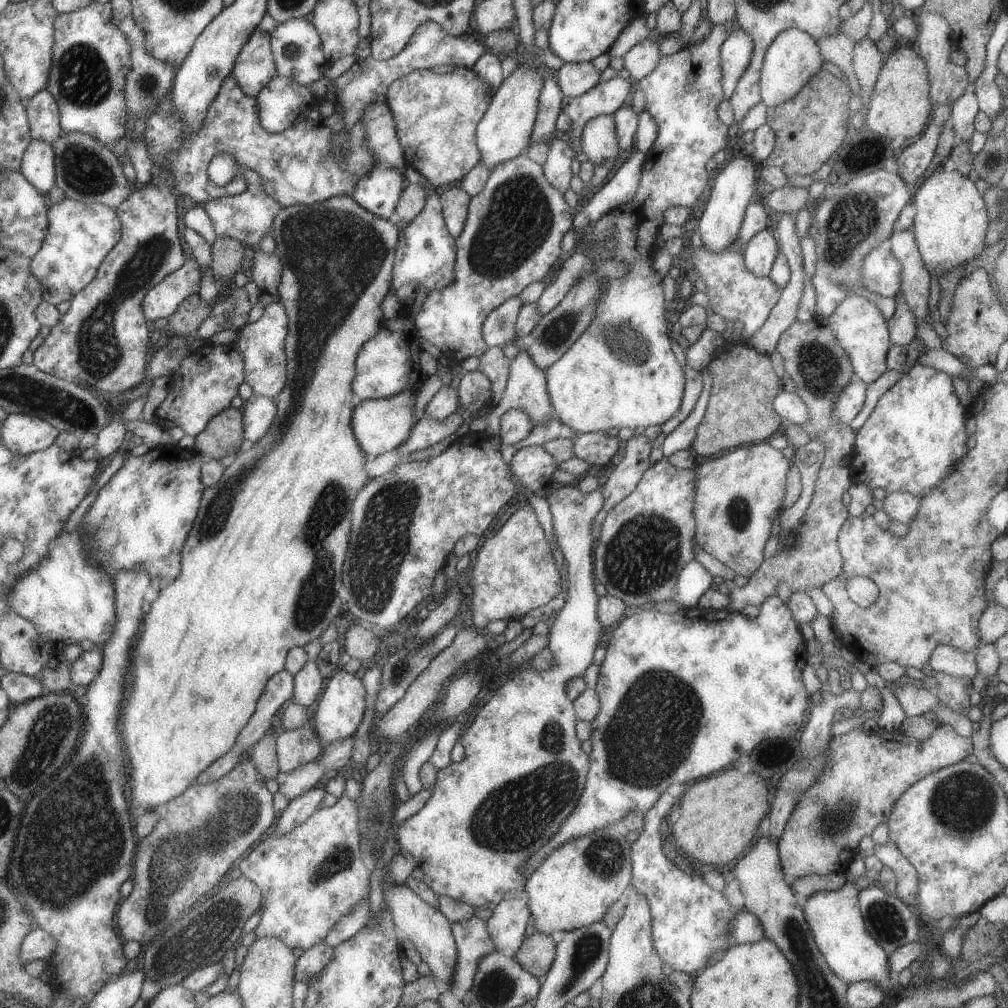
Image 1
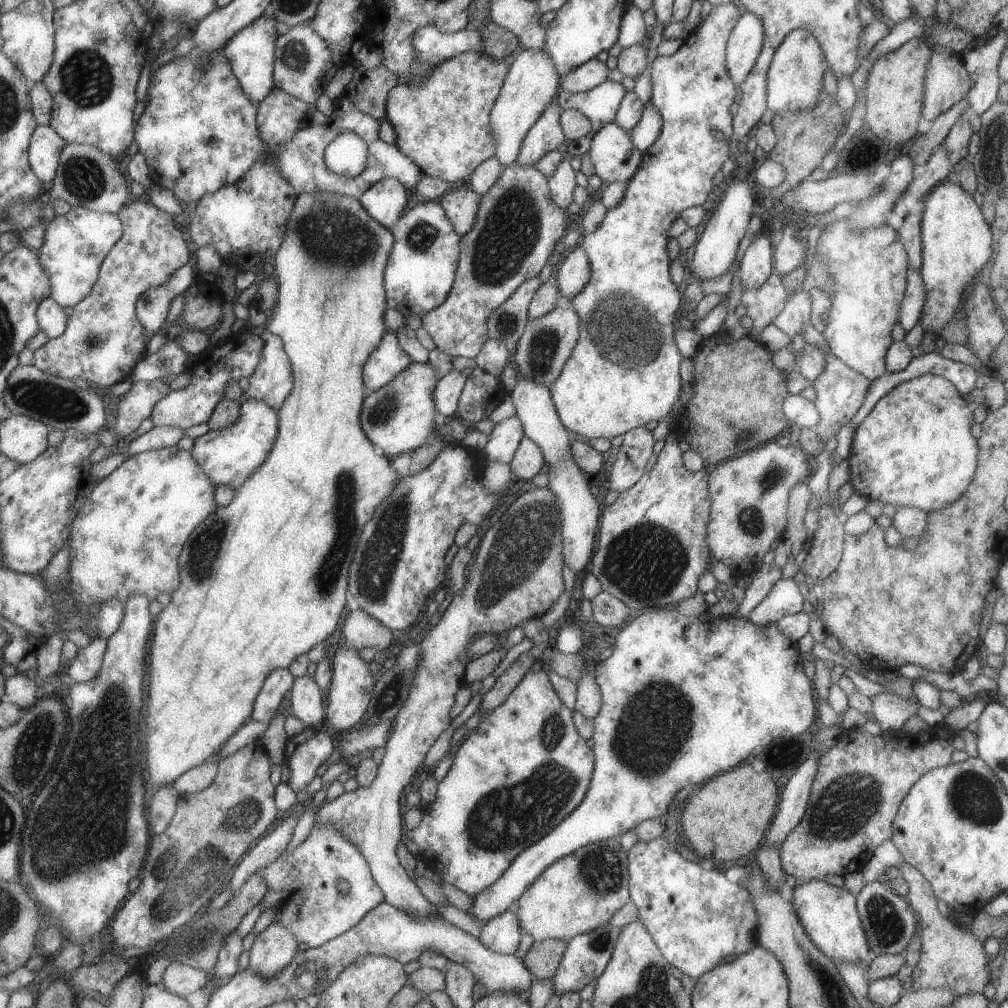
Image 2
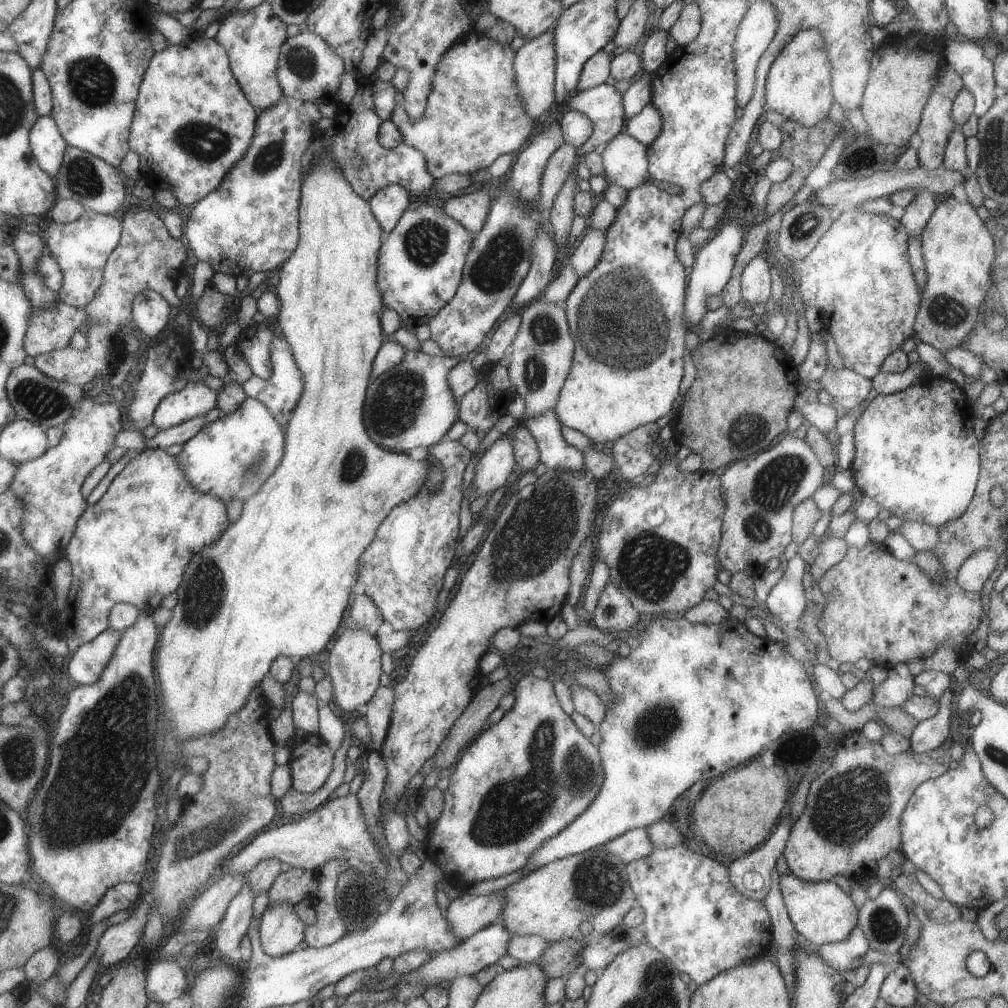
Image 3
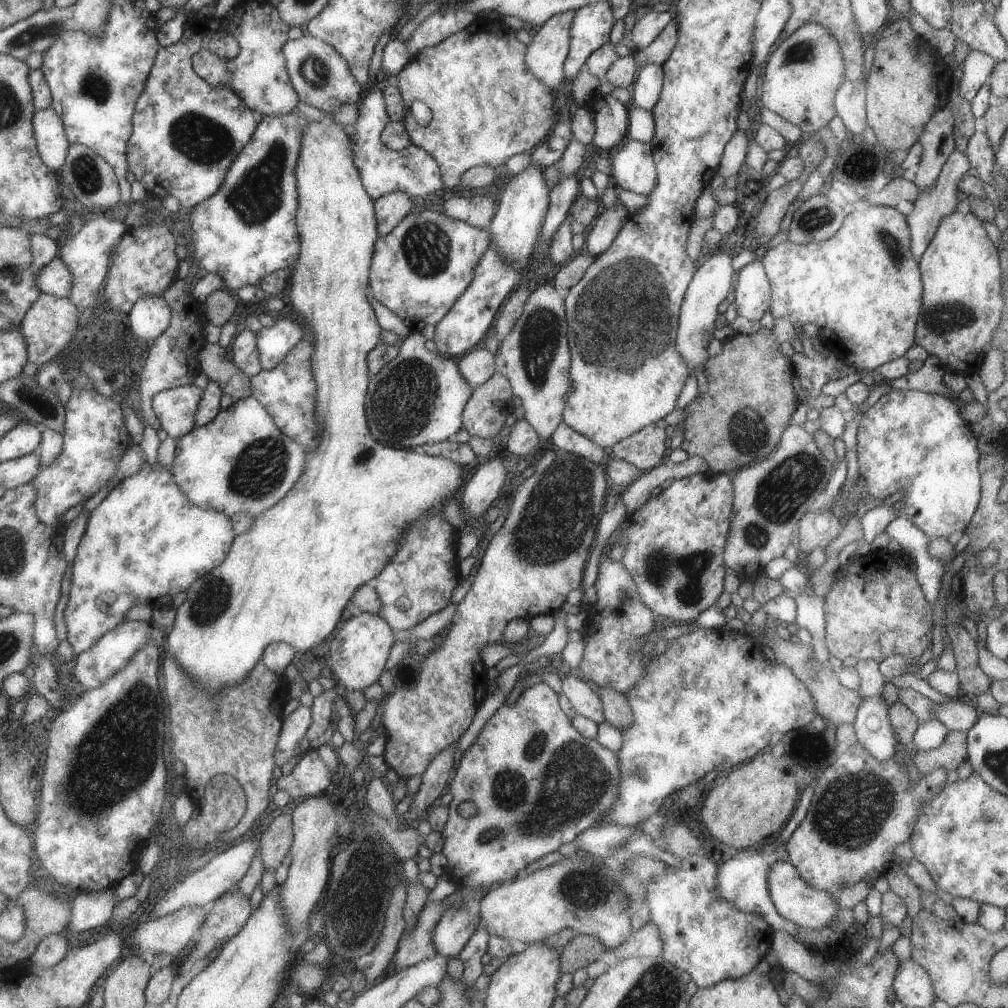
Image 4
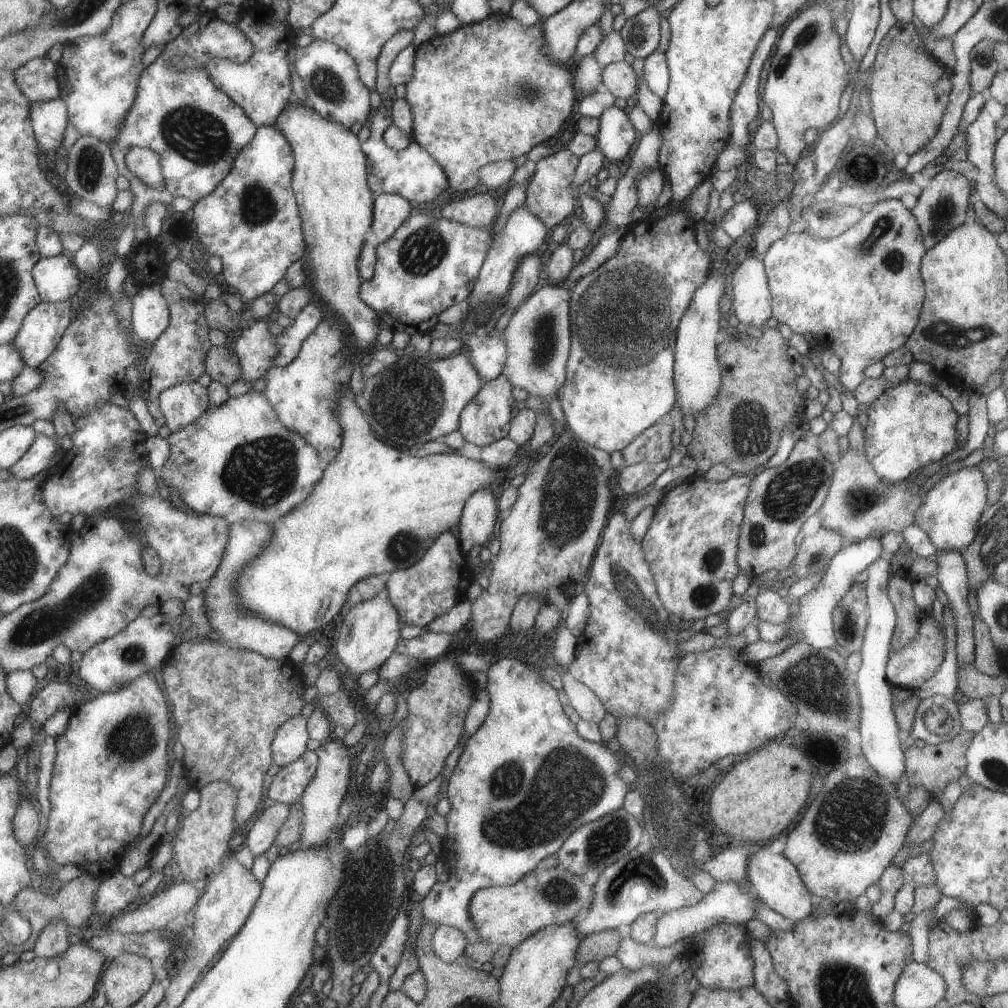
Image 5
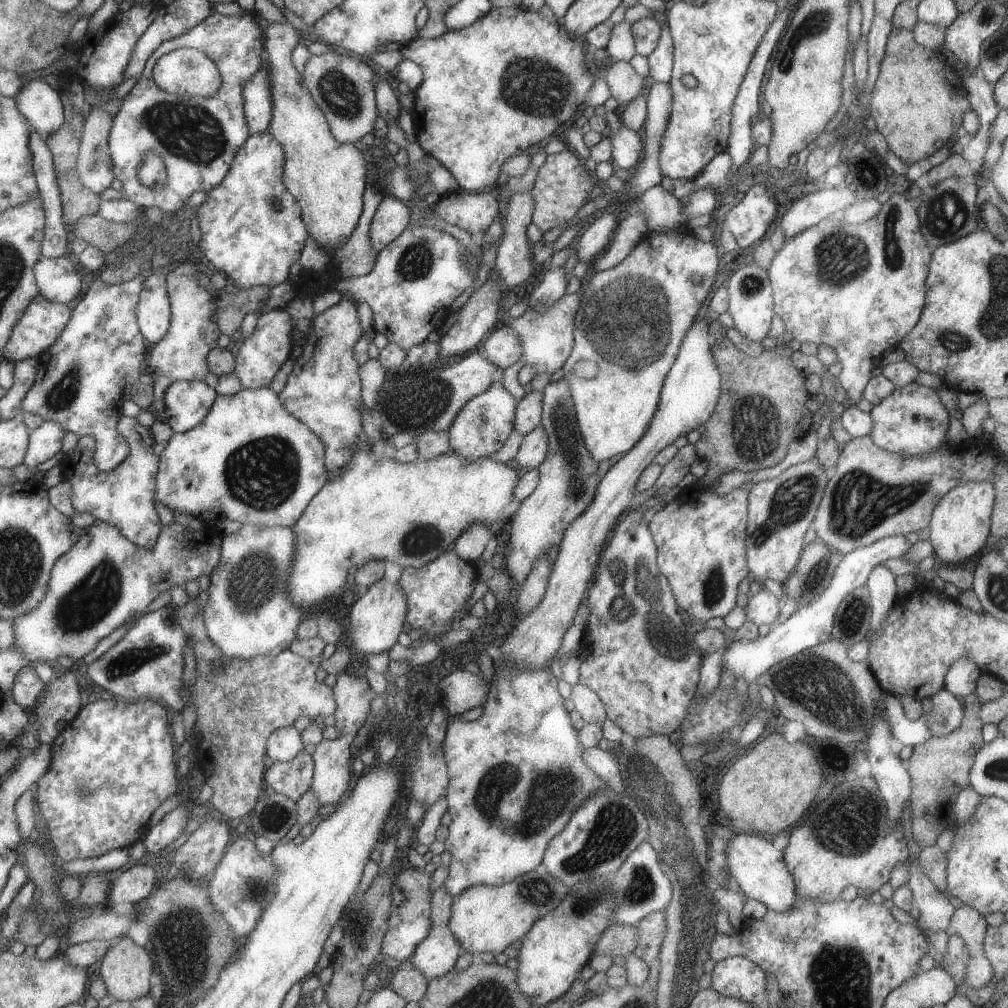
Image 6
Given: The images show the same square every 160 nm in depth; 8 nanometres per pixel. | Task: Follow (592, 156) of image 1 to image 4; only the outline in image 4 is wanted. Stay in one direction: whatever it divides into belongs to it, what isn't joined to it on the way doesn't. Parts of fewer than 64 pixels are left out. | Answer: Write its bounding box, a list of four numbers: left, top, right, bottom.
[609,140,657,195]

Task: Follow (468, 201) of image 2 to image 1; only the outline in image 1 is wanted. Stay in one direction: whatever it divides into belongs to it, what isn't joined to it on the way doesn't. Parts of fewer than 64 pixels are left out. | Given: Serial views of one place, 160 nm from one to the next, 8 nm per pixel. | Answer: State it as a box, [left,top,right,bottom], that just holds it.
[438,187,470,239]

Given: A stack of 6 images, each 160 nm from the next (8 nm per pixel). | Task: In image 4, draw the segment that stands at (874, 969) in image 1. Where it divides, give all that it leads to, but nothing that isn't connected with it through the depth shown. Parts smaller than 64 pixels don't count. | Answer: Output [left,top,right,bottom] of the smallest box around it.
[766,860,839,930]

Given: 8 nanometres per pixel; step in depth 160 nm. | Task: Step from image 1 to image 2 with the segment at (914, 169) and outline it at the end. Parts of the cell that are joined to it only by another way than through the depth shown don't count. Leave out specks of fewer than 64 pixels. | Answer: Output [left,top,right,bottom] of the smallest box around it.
[912,97,970,164]

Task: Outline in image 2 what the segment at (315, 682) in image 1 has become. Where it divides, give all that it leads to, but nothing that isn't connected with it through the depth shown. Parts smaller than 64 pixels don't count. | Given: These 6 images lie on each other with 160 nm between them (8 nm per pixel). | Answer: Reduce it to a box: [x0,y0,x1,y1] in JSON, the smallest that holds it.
[290,676,325,728]

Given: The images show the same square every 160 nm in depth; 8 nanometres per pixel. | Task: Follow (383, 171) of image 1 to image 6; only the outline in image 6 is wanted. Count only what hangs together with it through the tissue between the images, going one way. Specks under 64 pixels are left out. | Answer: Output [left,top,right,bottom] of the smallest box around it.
[369,197,409,253]

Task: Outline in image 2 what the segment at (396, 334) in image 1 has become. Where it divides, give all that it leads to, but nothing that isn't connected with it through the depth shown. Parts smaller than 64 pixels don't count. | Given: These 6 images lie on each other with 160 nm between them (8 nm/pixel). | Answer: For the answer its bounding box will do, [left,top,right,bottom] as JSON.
[361,330,411,393]

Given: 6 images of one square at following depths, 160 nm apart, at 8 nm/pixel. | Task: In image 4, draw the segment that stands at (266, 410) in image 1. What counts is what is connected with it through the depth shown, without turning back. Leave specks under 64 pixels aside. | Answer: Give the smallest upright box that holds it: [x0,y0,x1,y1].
[172,395,305,519]

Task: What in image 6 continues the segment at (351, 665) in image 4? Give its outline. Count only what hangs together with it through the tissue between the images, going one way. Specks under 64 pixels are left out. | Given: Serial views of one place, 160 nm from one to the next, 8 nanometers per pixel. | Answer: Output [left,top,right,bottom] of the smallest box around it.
[346,579,406,661]

